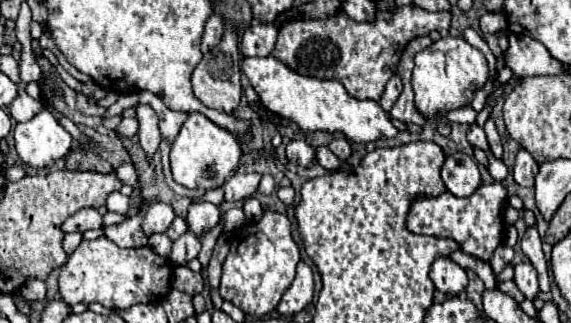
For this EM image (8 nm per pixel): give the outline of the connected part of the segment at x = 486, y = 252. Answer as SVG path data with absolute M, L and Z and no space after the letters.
M494 181L490 185L480 185L470 197L454 197L444 191L438 197L416 197L410 203L410 211L406 215L406 227L414 235L432 235L440 239L452 239L460 245L460 249L480 261L490 261L492 253L498 245L504 243L504 217L502 211L508 203L508 189Z

